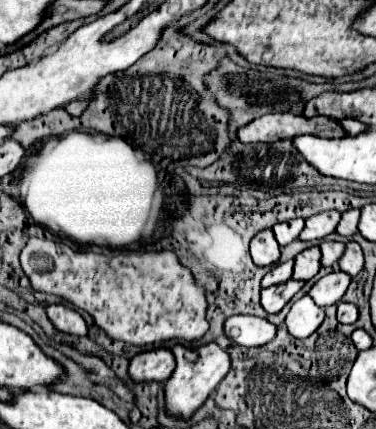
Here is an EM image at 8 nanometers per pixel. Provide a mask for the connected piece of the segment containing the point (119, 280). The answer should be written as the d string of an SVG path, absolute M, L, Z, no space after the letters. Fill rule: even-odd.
M31 238L27 246L21 252L21 268L27 274L31 288L35 292L45 292L59 296L73 304L79 310L85 310L93 316L95 324L111 338L111 340L121 340L127 344L135 346L147 346L155 344L161 340L185 340L185 342L197 342L205 336L209 330L207 322L207 292L203 286L199 286L191 274L189 268L185 268L177 254L171 250L159 250L159 252L131 252L131 254L119 254L119 256L105 256L105 254L95 254L95 252L77 252L71 250L63 242L53 242L53 240L41 240L41 238ZM191 278L193 282L193 306L183 306L181 300L185 298L183 288L175 288L173 282L187 282Z

